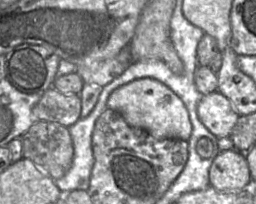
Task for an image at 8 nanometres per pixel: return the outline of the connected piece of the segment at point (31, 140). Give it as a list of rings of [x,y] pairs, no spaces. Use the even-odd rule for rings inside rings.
[[[37,120],[21,136],[23,157],[31,160],[52,179],[62,178],[73,162],[73,142],[67,127]]]

